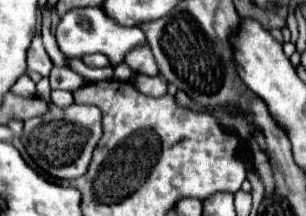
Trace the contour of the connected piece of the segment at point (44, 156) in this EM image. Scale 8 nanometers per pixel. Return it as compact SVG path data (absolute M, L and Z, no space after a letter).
M47 77L37 83L37 95L49 103L49 109L33 119L27 119L23 125L21 141L31 155L31 159L49 175L57 179L77 179L85 175L93 149L101 139L101 111L95 105L69 105L57 107L49 95L49 81Z

